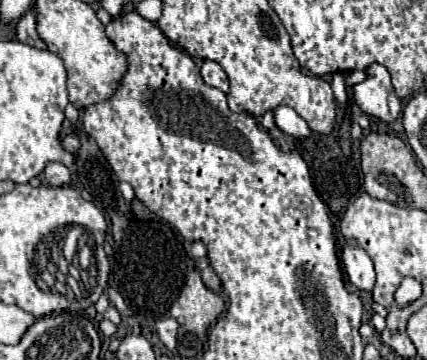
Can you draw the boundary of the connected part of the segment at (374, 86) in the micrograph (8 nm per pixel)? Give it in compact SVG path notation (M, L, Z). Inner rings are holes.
M374 64L372 76L354 86L354 102L368 116L380 118L384 122L394 122L402 112L402 102L394 94L390 74L384 66Z

